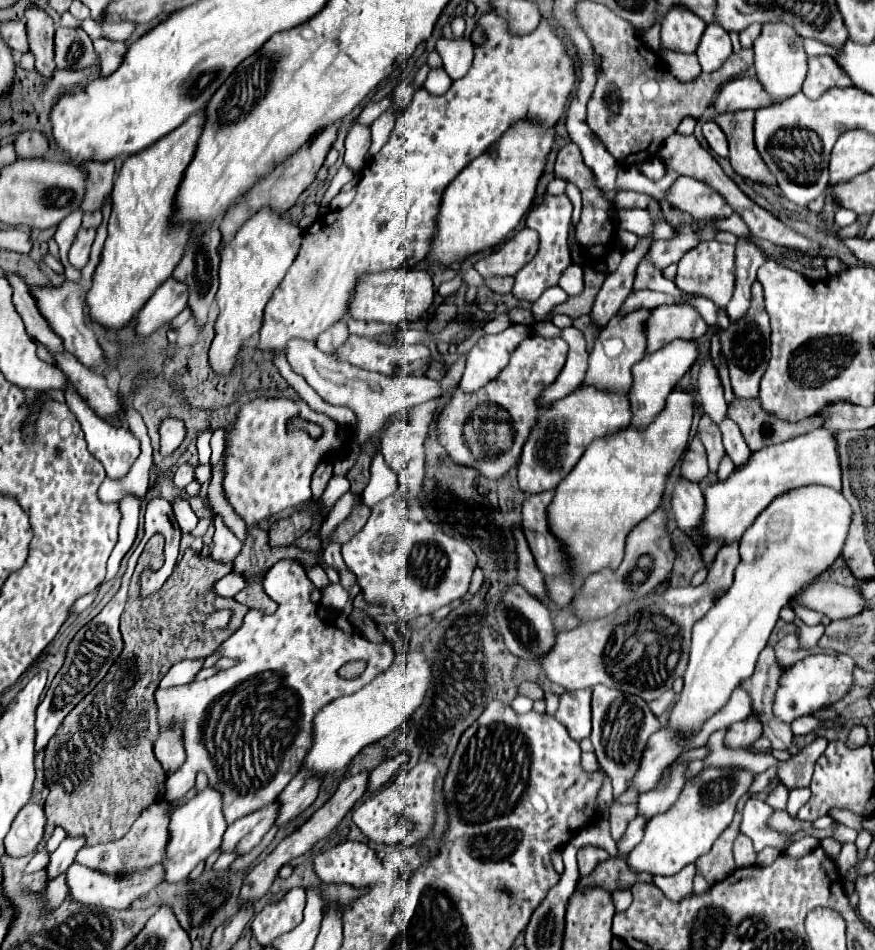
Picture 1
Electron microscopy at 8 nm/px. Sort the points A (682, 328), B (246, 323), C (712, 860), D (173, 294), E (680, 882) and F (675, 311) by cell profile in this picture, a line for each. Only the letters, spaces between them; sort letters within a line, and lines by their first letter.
A F
B
C
D
E

